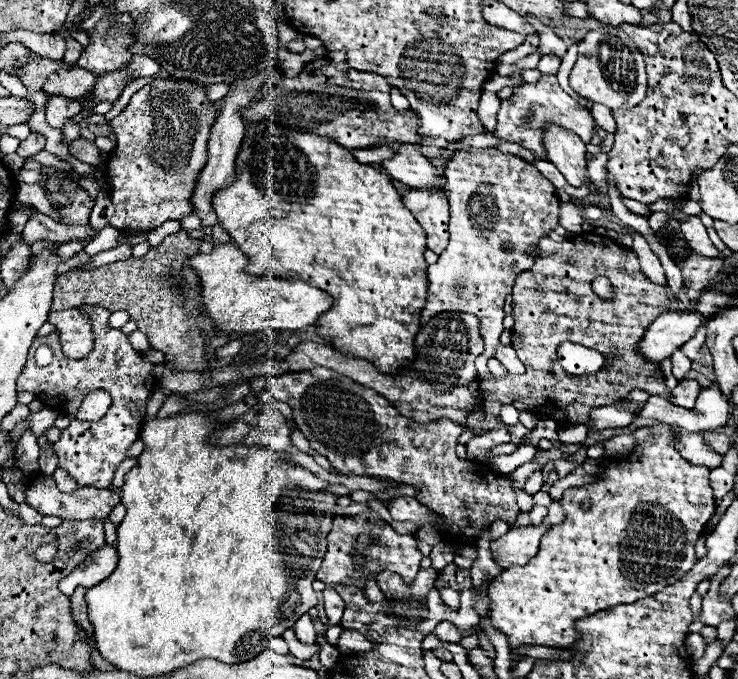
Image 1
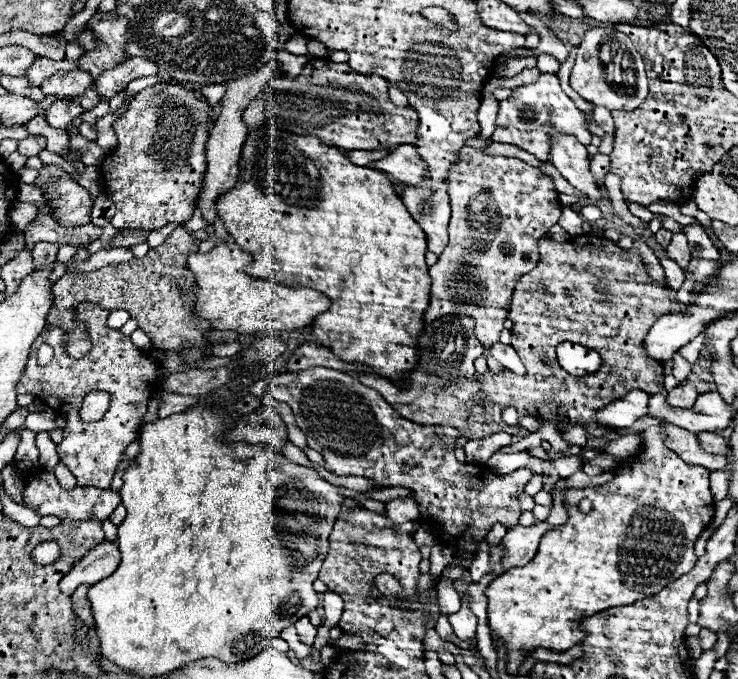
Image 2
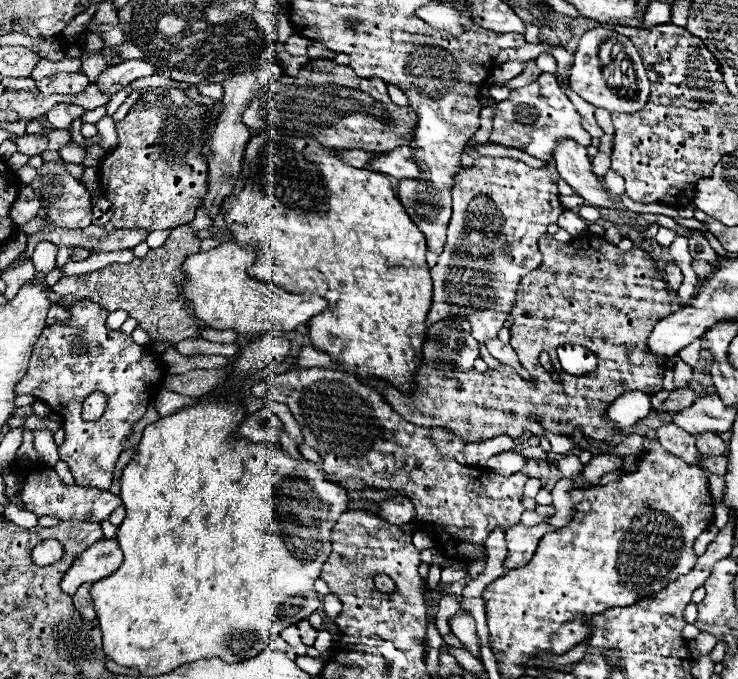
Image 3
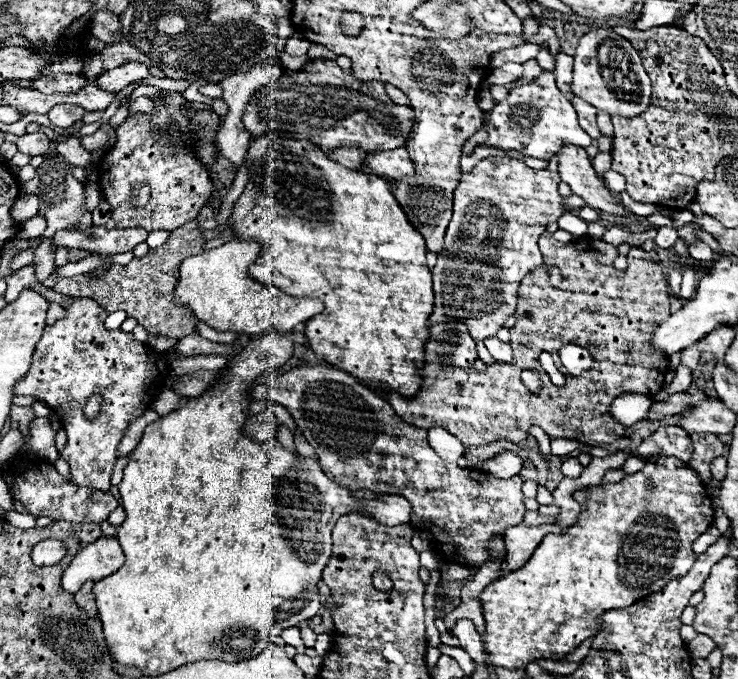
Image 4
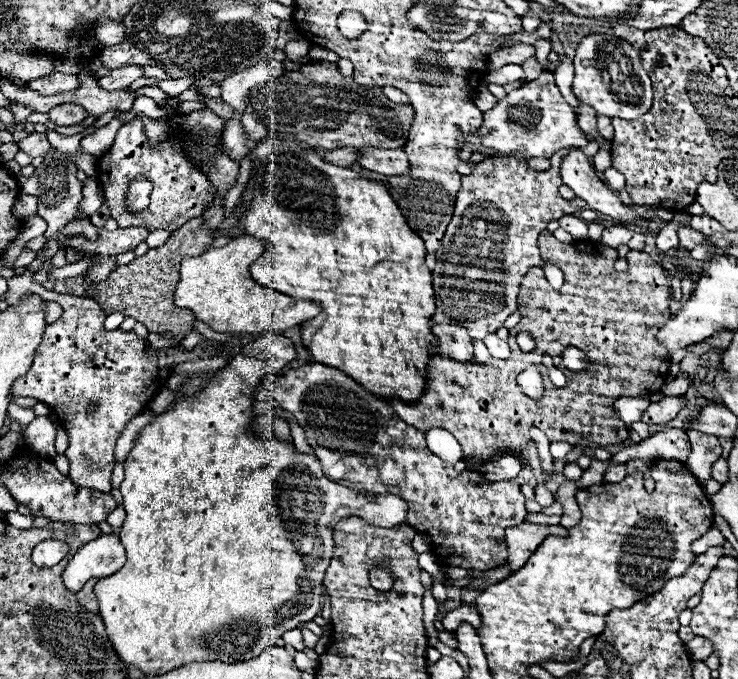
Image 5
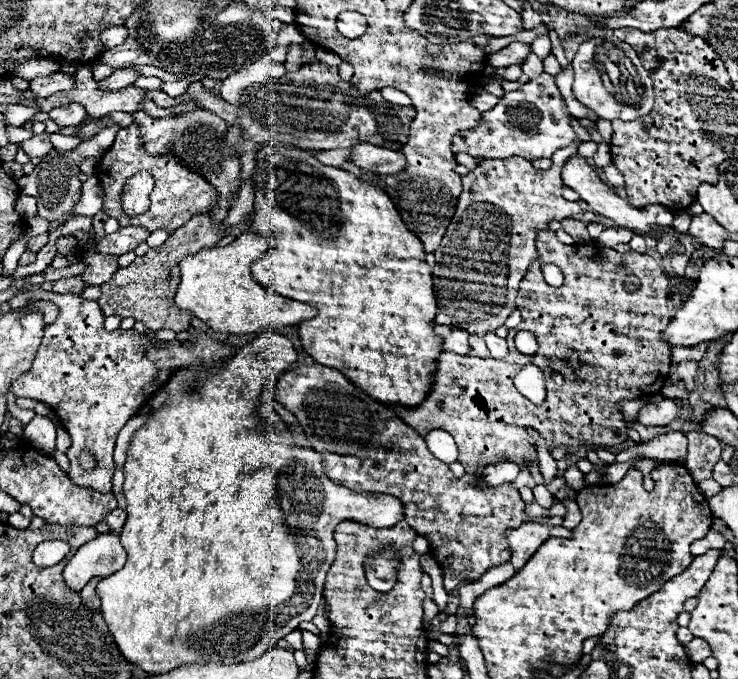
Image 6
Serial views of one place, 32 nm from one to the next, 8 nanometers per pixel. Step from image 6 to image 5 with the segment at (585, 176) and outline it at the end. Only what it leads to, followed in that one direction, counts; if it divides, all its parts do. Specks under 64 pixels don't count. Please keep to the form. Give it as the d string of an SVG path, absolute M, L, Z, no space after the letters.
M578 148L572 150L572 152L562 160L560 174L562 174L564 184L570 186L570 188L576 192L578 198L582 198L582 200L588 202L588 208L590 208L590 210L614 218L616 224L620 224L620 226L644 226L644 222L652 222L654 218L660 218L662 222L672 222L672 218L674 218L672 210L666 210L666 208L662 208L662 206L650 206L650 212L648 212L648 214L638 214L638 212L634 212L630 206L626 206L626 204L620 200L620 196L616 196L616 194L598 178L598 174L596 174L596 170L592 168L590 160L588 160Z

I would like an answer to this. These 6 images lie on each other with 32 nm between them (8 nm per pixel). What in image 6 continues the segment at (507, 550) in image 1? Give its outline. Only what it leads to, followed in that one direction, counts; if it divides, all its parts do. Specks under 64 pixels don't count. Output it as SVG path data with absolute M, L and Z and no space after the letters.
M524 522L518 528L512 528L508 534L514 568L522 568L530 556L546 542L546 538L568 538L572 532L564 526L552 526L550 522Z

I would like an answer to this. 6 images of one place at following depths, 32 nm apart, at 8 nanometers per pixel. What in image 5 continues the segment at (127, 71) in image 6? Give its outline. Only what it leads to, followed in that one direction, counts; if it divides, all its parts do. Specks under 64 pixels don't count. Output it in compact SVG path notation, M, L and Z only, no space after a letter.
M124 66L124 68L116 68L116 70L112 70L108 76L100 78L98 84L100 84L100 88L112 92L112 90L128 88L134 80L138 80L138 78L142 78L142 76L144 76L144 72L142 72L140 66Z

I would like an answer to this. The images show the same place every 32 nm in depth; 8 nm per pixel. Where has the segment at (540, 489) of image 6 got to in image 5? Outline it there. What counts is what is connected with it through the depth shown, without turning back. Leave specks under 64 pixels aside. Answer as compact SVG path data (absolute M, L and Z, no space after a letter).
M538 484L535 487L535 500L542 507L548 507L555 501L555 497L544 485Z

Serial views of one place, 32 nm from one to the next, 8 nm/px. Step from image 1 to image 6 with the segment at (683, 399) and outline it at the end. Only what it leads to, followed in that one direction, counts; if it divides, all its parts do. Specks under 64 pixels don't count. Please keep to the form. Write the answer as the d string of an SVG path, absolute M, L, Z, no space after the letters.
M666 398L656 404L646 404L638 410L636 422L652 428L652 426L668 426L672 420L678 418L678 404L672 398Z

